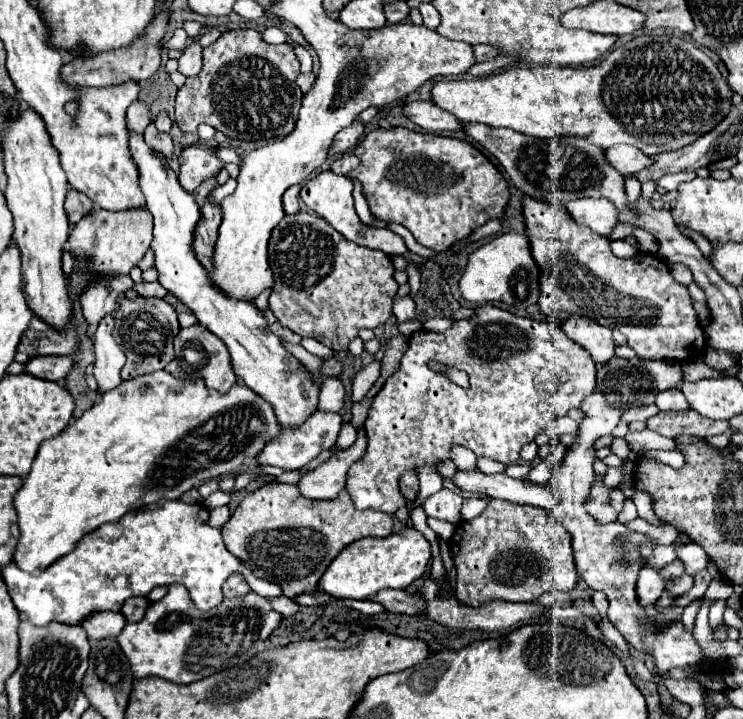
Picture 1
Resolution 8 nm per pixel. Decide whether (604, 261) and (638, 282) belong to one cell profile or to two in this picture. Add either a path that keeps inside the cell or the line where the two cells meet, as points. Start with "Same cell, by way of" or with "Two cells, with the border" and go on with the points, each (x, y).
Same cell, by way of (616, 279)

